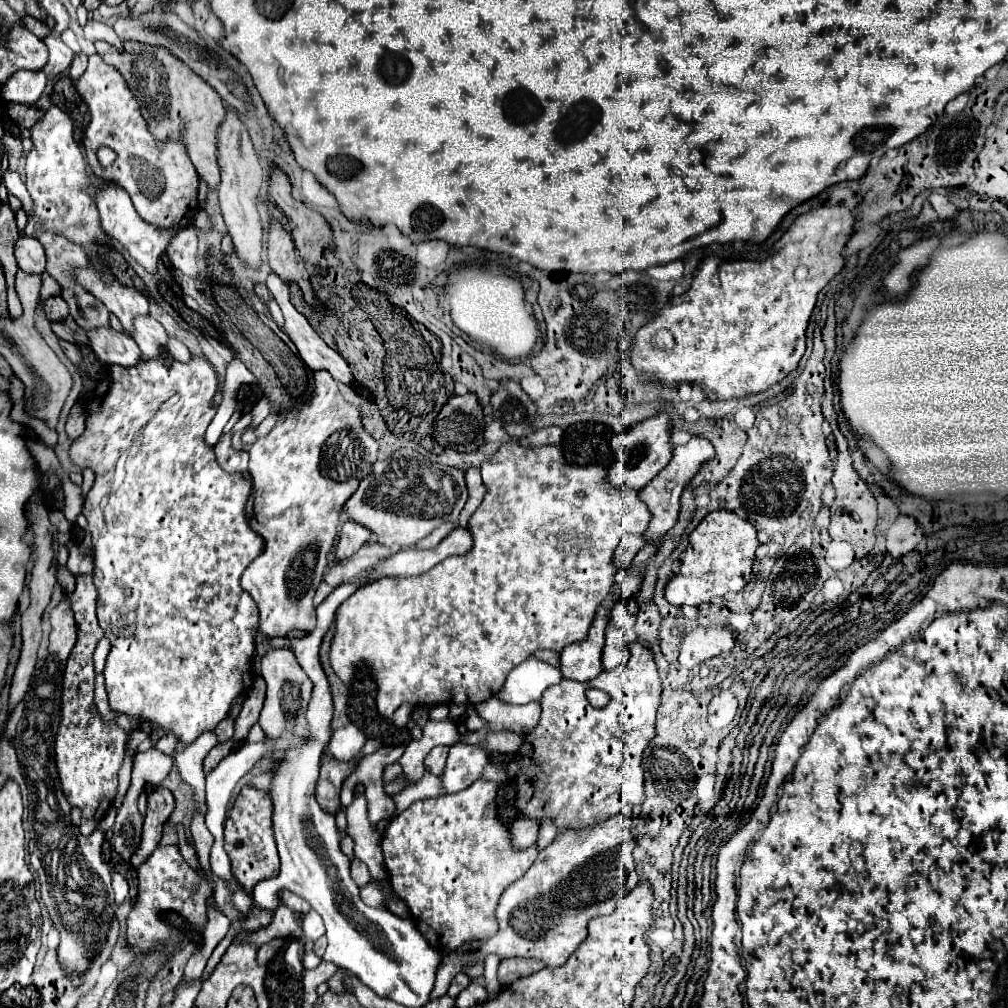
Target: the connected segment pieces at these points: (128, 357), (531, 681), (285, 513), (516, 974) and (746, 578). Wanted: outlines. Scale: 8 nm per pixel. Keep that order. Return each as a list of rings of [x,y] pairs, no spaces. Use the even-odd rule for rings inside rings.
[[[111,327],[87,331],[87,335],[91,339],[91,349],[93,349],[95,357],[103,367],[117,365],[117,363],[121,367],[131,367],[137,363],[137,357],[141,351],[129,335],[117,333]]]
[[[529,657],[507,675],[497,699],[507,705],[527,705],[531,701],[541,701],[545,689],[561,683],[561,679],[563,677],[559,669]]]
[[[315,371],[315,397],[311,397],[307,405],[299,407],[295,417],[287,417],[283,423],[277,423],[267,437],[259,437],[249,449],[249,455],[253,491],[245,511],[251,529],[263,537],[265,547],[263,553],[243,571],[241,587],[257,603],[259,635],[279,637],[289,635],[291,631],[313,631],[313,597],[327,569],[327,555],[335,543],[341,507],[377,461],[377,441],[361,427],[359,411],[341,397],[337,381],[327,371]]]
[[[503,959],[501,967],[499,967],[499,981],[505,987],[505,985],[513,983],[515,979],[531,975],[543,967],[545,967],[545,963],[537,961],[537,959]]]
[[[719,509],[709,513],[689,535],[689,547],[681,561],[681,571],[667,583],[665,599],[675,605],[701,605],[713,597],[723,597],[731,591],[741,591],[751,581],[751,565],[759,547],[757,527],[739,515]]]

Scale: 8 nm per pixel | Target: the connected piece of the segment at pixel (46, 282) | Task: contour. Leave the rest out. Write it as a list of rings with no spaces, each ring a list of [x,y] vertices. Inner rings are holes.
[[[43,273],[41,279],[43,279],[43,287],[41,287],[41,299],[43,301],[53,297],[53,295],[59,295],[59,285],[55,283],[55,279],[51,279],[47,273]]]

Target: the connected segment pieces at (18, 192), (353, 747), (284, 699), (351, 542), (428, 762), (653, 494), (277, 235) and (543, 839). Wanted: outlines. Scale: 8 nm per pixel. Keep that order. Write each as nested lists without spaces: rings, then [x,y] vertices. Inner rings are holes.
[[[7,171],[7,173],[3,175],[3,181],[5,181],[7,191],[13,193],[13,195],[23,203],[23,211],[25,211],[27,215],[33,215],[33,201],[29,199],[27,187],[25,187],[25,183],[21,181],[19,173],[15,173],[15,171]]]
[[[347,723],[345,727],[333,729],[325,753],[337,761],[351,761],[363,749],[365,741],[367,741],[365,733],[353,723]]]
[[[273,649],[261,661],[261,673],[267,683],[267,695],[259,715],[259,725],[265,731],[267,739],[279,739],[285,731],[295,727],[295,719],[301,707],[301,695],[311,695],[311,681],[295,661],[295,655],[287,649]]]
[[[345,521],[343,529],[339,533],[337,545],[335,545],[335,563],[341,563],[345,559],[349,559],[353,553],[357,553],[367,539],[371,537],[371,531],[353,523],[353,521]]]
[[[435,747],[427,757],[425,757],[425,769],[433,775],[443,775],[445,773],[445,761],[447,761],[447,751],[449,747]]]
[[[691,437],[689,443],[685,445],[677,445],[675,451],[673,451],[673,459],[669,461],[669,467],[665,467],[657,479],[653,479],[651,483],[647,483],[641,491],[639,491],[639,497],[643,503],[647,503],[647,507],[651,509],[651,523],[649,523],[649,529],[645,533],[647,541],[651,539],[657,539],[661,535],[665,535],[675,523],[677,523],[677,515],[679,515],[679,501],[681,501],[681,495],[683,495],[683,489],[689,485],[689,481],[699,473],[699,469],[709,461],[713,459],[715,451],[713,451],[713,443],[709,443],[707,439],[701,439],[701,437]]]
[[[273,223],[269,231],[269,265],[283,279],[283,283],[295,283],[305,297],[309,307],[319,307],[319,299],[315,297],[309,273],[305,263],[297,259],[297,249],[293,245],[291,235],[281,227],[281,223]]]
[[[543,821],[543,823],[541,823],[541,829],[539,829],[539,839],[537,839],[539,849],[547,847],[547,845],[555,839],[557,833],[559,833],[559,827],[557,827],[553,821]]]

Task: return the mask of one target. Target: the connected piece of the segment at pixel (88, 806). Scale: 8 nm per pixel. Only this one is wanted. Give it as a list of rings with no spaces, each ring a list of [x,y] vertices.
[[[77,575],[75,581],[77,585],[69,595],[69,601],[77,623],[77,643],[69,655],[63,677],[63,713],[55,739],[55,763],[67,801],[83,813],[79,829],[83,835],[89,835],[113,803],[117,771],[125,755],[125,731],[117,723],[107,723],[93,703],[93,651],[103,637],[103,629],[97,623],[97,587],[93,585],[91,575]]]

